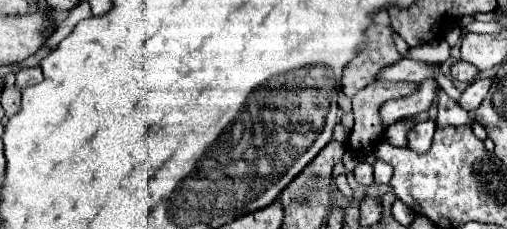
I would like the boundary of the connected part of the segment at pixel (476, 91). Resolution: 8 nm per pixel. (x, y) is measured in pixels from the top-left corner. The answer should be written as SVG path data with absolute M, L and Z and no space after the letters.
M477 79L473 81L459 97L459 105L465 109L465 111L473 111L481 105L481 101L485 99L487 91L491 87L491 79Z

